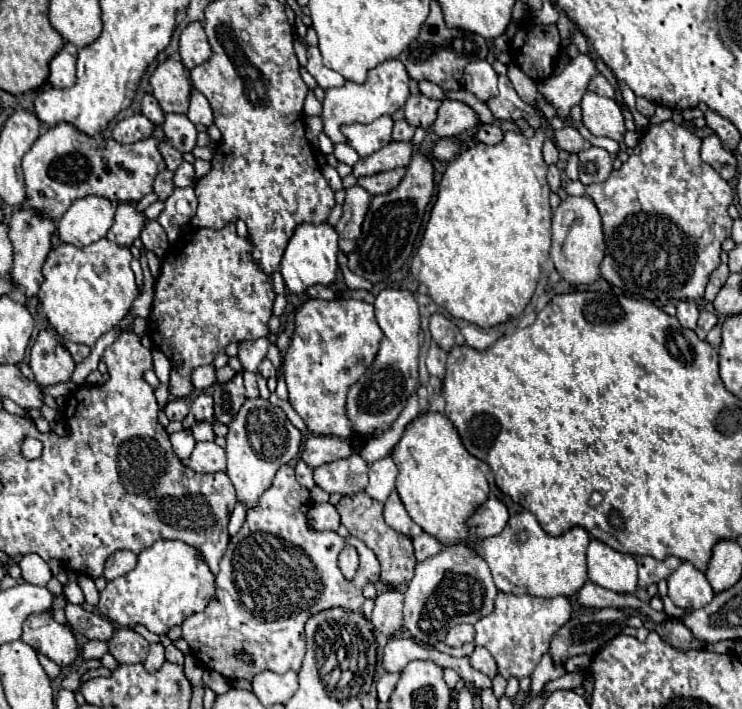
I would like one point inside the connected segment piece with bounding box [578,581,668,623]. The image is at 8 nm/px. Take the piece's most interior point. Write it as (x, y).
(591, 595)

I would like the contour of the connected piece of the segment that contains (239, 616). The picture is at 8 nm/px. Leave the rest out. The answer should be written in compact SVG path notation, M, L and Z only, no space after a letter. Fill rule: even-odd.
M284 465L276 473L272 487L264 491L264 495L260 497L260 507L256 507L256 511L248 511L242 529L230 539L230 545L220 561L220 573L216 575L214 599L206 605L202 613L190 615L182 623L182 637L188 641L192 653L200 663L204 663L206 669L218 671L230 681L232 679L252 681L258 673L266 669L274 673L286 673L290 669L300 671L306 651L306 633L304 633L306 621L312 615L332 607L342 607L346 611L360 611L364 603L362 589L364 585L378 581L380 563L376 555L372 555L372 551L356 537L342 539L334 531L310 529L306 521L308 507L310 507L308 489L296 481L294 469L290 465ZM346 545L352 545L360 555L360 565L352 581L346 581L338 567L338 555ZM236 651L250 651L250 655L254 657L254 665L240 663L234 657Z

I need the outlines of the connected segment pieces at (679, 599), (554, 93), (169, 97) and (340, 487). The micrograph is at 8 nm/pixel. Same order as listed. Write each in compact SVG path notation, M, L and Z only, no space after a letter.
M684 561L668 577L668 597L676 607L682 609L700 609L708 605L714 597L714 591L704 573L700 573L692 563Z
M592 51L580 53L578 57L570 59L562 73L552 75L544 83L540 83L538 93L546 97L552 107L560 111L560 115L570 115L570 107L580 103L590 79L598 73L600 71L596 69L596 55Z
M166 59L158 65L154 75L150 77L152 93L158 99L164 113L186 113L190 105L192 81L188 77L188 69L180 59Z
M354 453L346 459L316 467L314 481L330 495L356 495L368 485L368 463L358 453Z

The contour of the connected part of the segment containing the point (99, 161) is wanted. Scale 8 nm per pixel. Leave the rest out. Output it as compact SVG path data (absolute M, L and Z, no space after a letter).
M70 123L46 129L22 159L26 201L36 213L48 219L60 219L76 199L88 195L106 197L112 203L136 203L152 193L154 177L166 169L158 151L160 141L166 141L160 125L154 125L150 137L130 145L104 137L88 137Z

